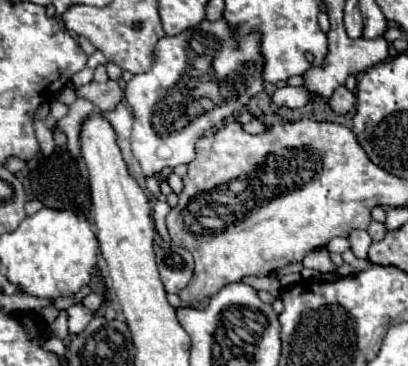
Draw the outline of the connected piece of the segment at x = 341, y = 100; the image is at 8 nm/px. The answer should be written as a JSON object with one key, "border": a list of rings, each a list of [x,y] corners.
{"border":[[[340,85],[340,87],[334,91],[334,95],[330,97],[330,107],[332,107],[336,113],[348,113],[348,111],[352,109],[354,101],[356,101],[354,93],[352,93],[346,85]]]}

